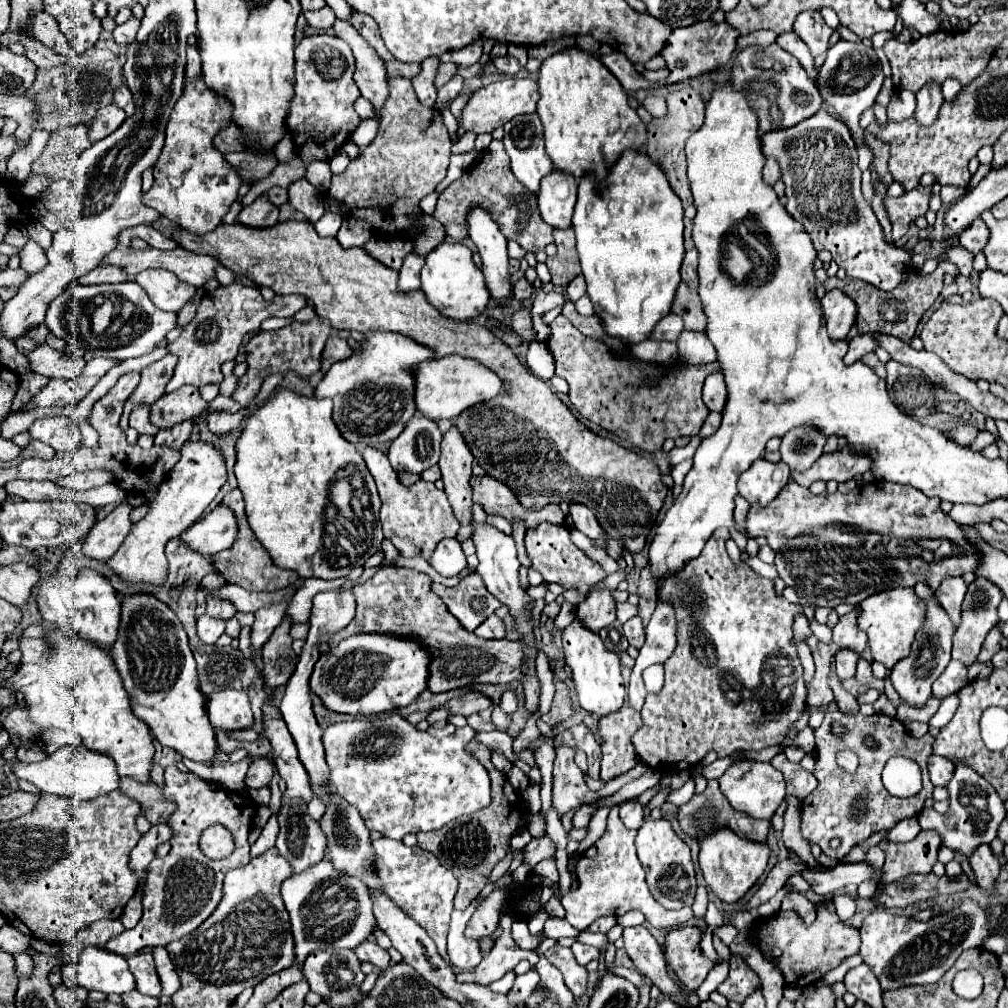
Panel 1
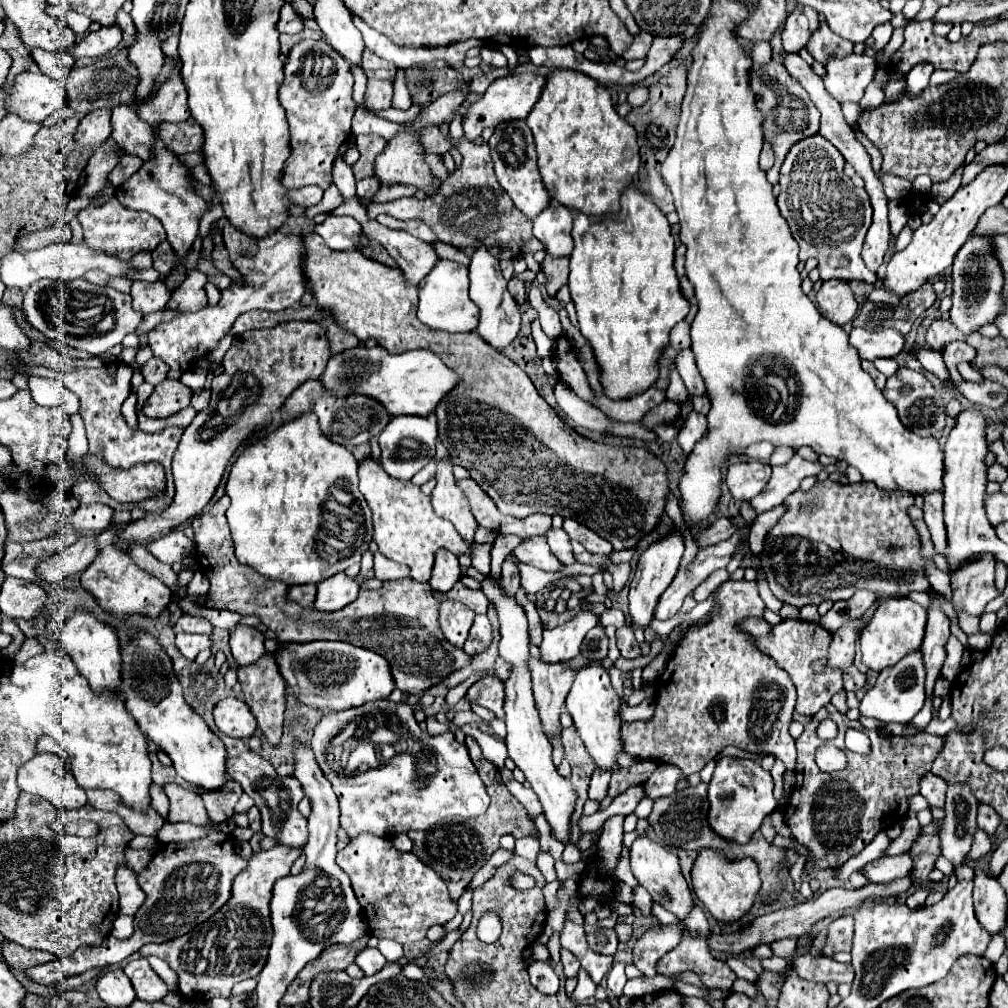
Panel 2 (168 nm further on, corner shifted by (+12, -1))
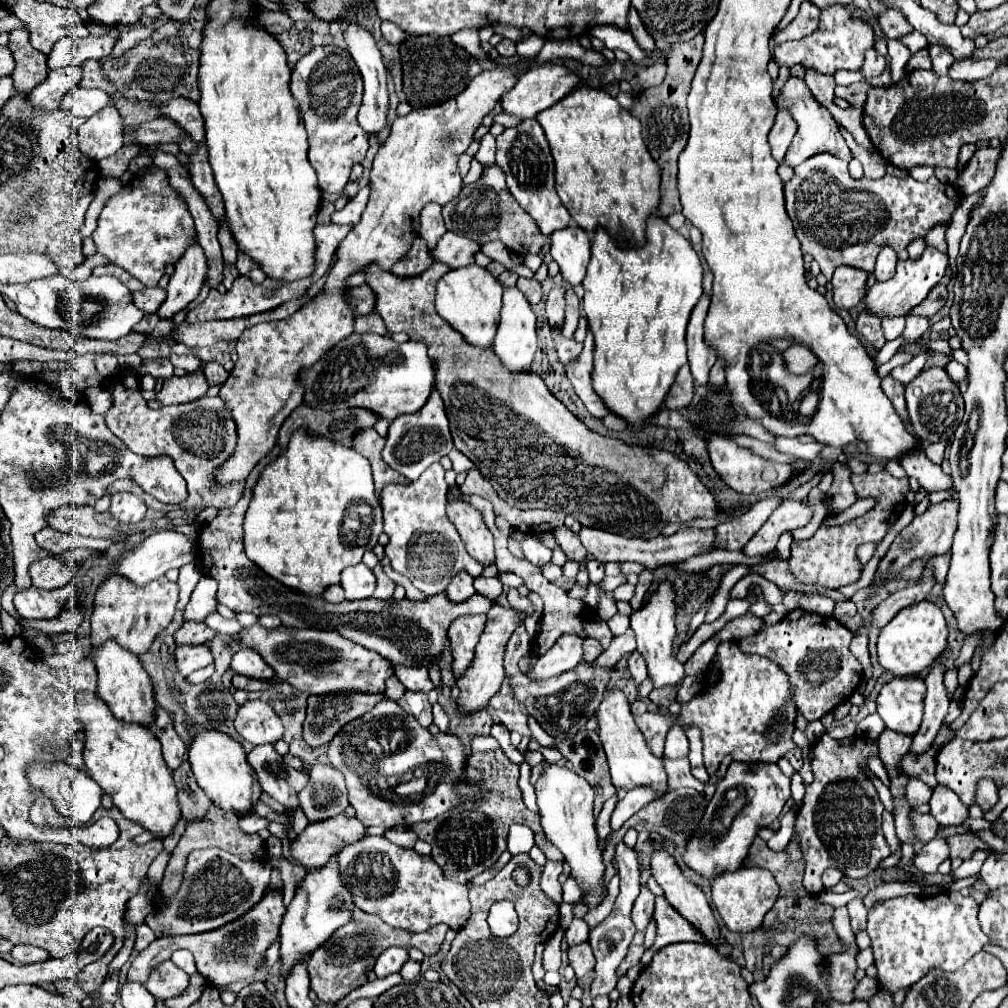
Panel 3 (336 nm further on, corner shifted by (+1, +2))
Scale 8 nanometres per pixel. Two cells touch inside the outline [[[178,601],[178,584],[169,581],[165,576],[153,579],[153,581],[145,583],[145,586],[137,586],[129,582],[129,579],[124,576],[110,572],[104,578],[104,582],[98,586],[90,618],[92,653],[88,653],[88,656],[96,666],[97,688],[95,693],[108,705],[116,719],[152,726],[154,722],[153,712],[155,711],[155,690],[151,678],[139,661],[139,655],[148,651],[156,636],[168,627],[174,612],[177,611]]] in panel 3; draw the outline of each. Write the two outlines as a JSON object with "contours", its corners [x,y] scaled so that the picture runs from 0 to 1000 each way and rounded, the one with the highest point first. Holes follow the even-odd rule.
{"contours":[[[[109,567],[97,581],[92,594],[89,613],[90,642],[97,642],[107,634],[114,634],[120,642],[127,644],[131,649],[142,650],[151,641],[155,631],[171,616],[177,596],[177,579],[168,576],[164,571],[152,574],[144,578],[144,581],[136,581],[123,571]]],[[[107,634],[103,639],[91,643],[90,646],[91,648],[87,648],[87,651],[93,657],[96,667],[94,688],[107,699],[113,711],[127,717],[151,720],[154,685],[150,673],[138,656],[138,651],[120,642],[114,634]]]]}

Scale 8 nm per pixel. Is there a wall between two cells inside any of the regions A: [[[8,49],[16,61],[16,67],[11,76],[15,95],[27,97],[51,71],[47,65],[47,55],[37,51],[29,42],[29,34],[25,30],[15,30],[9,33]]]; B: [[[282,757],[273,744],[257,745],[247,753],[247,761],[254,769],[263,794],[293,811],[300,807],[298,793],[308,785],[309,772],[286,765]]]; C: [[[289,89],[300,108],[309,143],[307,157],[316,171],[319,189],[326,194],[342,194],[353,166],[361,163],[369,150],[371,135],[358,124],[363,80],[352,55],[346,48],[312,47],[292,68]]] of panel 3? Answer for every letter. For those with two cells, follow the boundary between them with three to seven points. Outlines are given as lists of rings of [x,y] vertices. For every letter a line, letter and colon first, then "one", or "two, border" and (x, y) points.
A: one
B: one
C: one

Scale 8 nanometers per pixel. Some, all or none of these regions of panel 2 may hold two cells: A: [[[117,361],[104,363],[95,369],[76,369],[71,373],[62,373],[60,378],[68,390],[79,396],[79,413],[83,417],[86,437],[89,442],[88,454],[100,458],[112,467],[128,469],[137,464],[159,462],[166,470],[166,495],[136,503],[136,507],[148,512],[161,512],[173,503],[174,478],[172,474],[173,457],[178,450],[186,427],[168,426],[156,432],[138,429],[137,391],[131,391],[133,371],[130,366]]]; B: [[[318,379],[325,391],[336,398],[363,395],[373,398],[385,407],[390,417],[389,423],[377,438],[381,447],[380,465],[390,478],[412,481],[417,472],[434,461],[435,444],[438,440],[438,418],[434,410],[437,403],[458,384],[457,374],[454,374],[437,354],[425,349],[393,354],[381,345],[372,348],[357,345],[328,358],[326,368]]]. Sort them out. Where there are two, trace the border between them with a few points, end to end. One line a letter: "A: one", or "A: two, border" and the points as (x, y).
A: two, border (132, 392), (122, 403), (121, 413), (124, 419), (136, 428)
B: two, border (433, 413), (400, 414), (390, 417)

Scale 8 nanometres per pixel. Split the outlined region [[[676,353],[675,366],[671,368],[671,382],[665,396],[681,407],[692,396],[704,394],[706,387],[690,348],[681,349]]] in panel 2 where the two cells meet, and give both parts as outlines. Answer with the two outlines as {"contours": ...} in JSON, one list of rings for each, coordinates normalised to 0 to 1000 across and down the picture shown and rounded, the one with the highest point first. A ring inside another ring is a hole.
{"contours":[[[[685,345],[676,346],[671,349],[670,363],[676,378],[680,380],[682,388],[686,393],[698,391],[700,384],[688,358],[688,349]]],[[[671,363],[666,365],[666,379],[664,379],[663,385],[660,388],[660,393],[661,396],[664,396],[664,398],[667,398],[675,404],[687,394],[683,390],[680,380],[676,378]]]]}

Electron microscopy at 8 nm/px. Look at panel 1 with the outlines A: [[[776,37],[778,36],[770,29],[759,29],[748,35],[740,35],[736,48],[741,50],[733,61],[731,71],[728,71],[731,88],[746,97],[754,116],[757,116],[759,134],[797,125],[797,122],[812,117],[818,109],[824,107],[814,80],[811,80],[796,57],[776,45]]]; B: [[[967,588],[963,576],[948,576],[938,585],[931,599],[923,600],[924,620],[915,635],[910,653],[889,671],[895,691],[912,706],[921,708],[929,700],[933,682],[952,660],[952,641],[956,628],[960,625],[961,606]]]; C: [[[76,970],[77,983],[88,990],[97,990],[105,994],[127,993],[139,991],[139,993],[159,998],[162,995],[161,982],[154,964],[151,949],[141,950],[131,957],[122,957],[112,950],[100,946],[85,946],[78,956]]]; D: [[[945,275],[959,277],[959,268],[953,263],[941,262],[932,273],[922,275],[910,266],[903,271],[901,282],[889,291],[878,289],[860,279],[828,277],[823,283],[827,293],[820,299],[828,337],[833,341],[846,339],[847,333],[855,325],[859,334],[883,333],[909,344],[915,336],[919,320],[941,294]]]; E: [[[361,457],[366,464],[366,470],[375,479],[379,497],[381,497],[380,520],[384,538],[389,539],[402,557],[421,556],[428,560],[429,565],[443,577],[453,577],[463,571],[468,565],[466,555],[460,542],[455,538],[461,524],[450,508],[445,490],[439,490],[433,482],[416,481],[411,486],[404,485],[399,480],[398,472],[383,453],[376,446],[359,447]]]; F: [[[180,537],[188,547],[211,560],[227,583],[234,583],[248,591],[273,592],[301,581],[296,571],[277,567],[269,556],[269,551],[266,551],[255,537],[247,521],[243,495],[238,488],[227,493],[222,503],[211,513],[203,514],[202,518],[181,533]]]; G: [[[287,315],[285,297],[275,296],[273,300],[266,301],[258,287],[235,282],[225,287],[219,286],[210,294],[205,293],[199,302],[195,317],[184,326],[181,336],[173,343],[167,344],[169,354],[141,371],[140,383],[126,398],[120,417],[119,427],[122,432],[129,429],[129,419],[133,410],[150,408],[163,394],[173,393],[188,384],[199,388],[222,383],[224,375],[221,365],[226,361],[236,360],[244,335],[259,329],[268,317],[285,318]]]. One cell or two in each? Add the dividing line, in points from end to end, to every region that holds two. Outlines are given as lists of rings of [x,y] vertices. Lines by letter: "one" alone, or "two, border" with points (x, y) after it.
A: two, border (775, 42), (773, 41), (766, 45), (748, 44), (741, 49)
B: two, border (934, 595), (952, 622), (957, 626)
C: two, border (126, 958), (128, 970), (132, 975), (136, 989)
D: two, border (827, 292), (832, 288), (837, 288), (842, 290), (852, 300), (856, 307), (854, 324)
E: two, border (454, 538), (445, 537), (442, 539), (434, 547), (427, 557), (428, 559)
F: two, border (222, 503), (234, 512), (237, 521), (236, 536), (231, 546), (220, 550), (209, 559)
G: two, border (169, 353), (173, 354), (177, 361), (172, 375), (164, 386), (165, 393)

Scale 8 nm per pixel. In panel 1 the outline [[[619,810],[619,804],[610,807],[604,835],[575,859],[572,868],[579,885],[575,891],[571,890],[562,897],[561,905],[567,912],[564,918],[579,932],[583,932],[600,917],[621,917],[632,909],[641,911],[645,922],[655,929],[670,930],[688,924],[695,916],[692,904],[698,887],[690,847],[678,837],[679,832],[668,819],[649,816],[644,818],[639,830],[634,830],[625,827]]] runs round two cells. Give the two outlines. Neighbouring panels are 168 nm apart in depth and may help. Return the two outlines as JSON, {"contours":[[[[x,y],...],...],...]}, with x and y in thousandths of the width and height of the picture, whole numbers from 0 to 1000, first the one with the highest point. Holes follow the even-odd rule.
{"contours":[[[[614,798],[605,801],[599,828],[570,852],[567,861],[574,878],[570,884],[566,883],[558,890],[557,898],[563,905],[560,911],[574,925],[578,925],[595,910],[616,910],[627,902],[636,904],[640,909],[640,915],[650,922],[665,923],[683,917],[689,909],[687,899],[664,903],[652,895],[644,885],[640,863],[631,848],[632,825],[620,820],[614,804]]],[[[639,812],[631,825],[631,848],[640,863],[641,876],[649,892],[664,903],[687,899],[692,877],[687,844],[681,834],[673,830],[674,825],[660,812]]]]}

